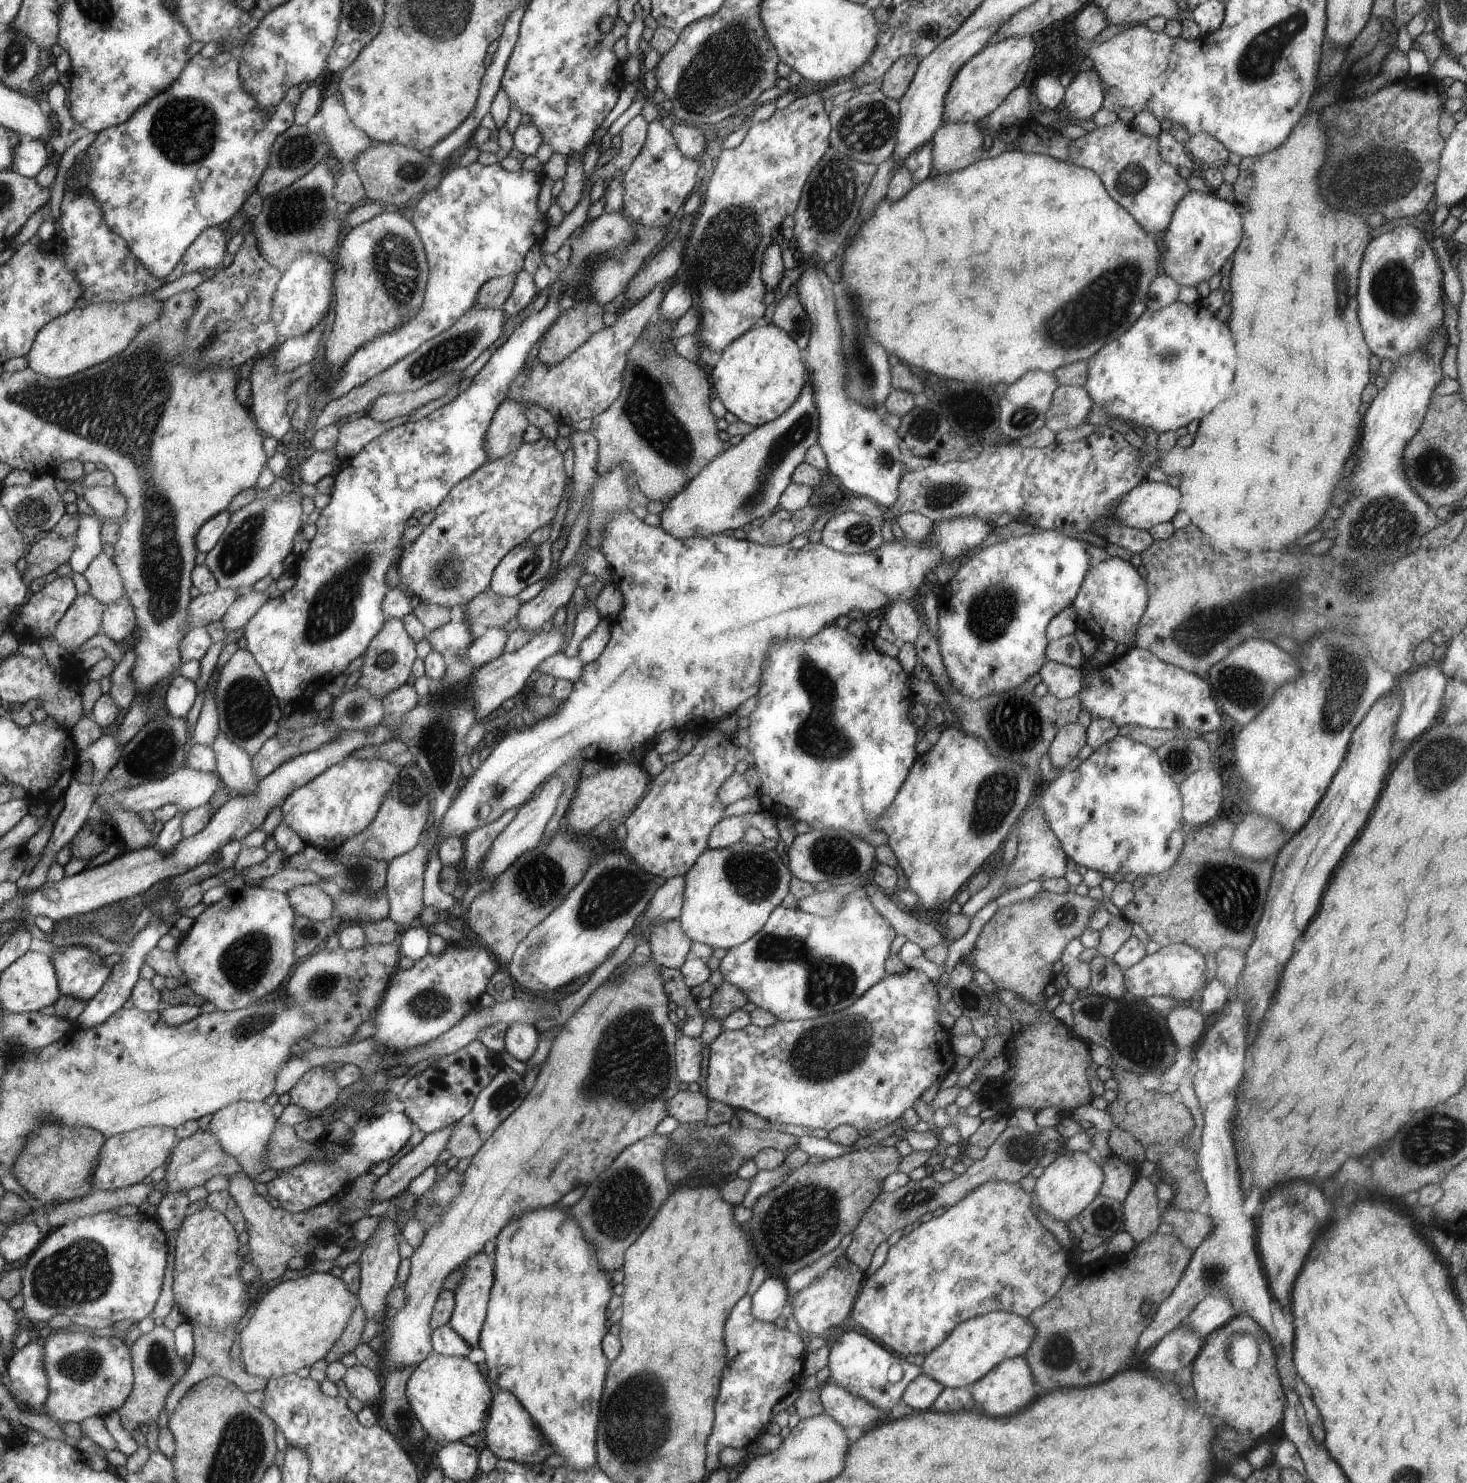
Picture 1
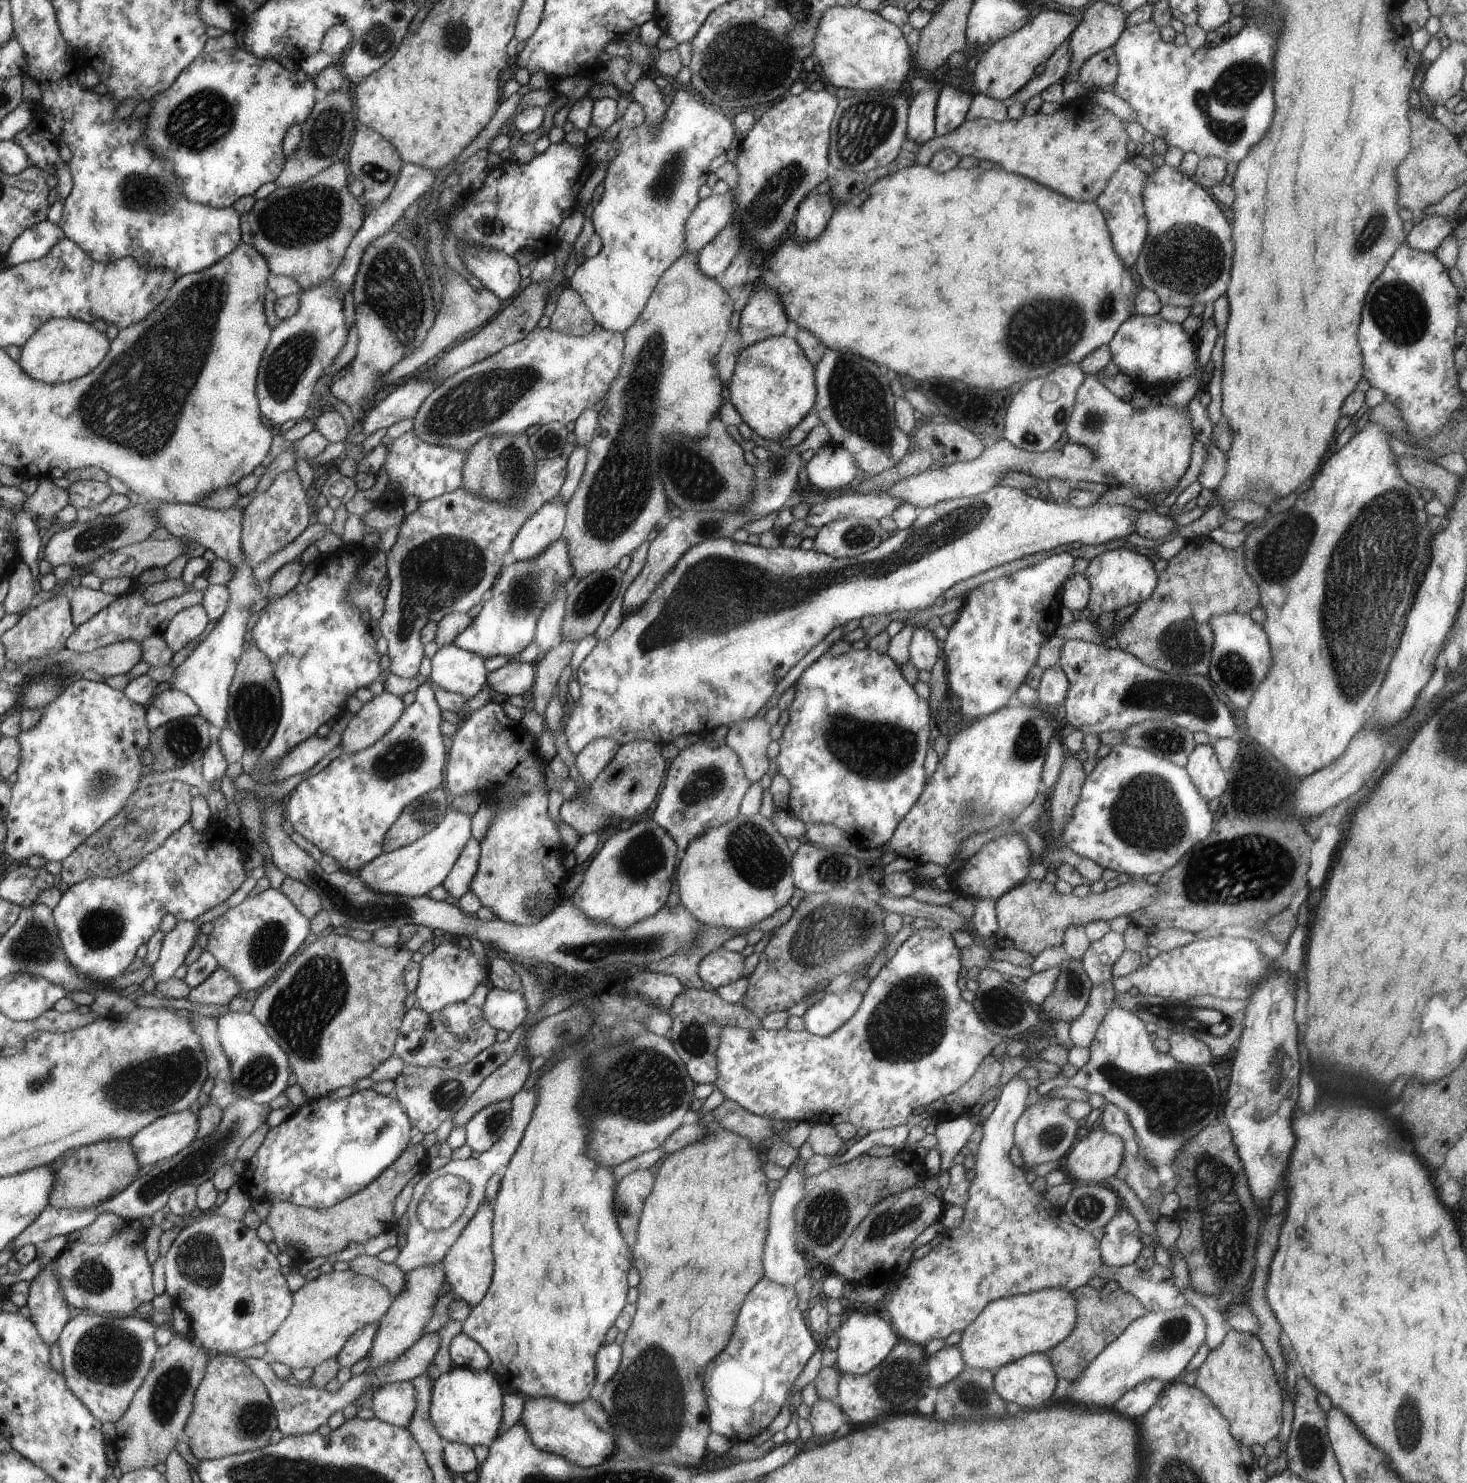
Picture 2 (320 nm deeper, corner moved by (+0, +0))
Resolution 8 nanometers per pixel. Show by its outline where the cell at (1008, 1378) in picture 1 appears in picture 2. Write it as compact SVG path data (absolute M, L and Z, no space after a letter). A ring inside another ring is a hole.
M1034 1353L1001 1366L994 1372L993 1379L996 1392L1006 1402L1016 1402L1022 1408L1043 1408L1048 1406L1050 1400L1054 1400L1054 1390L1059 1378L1049 1354Z

